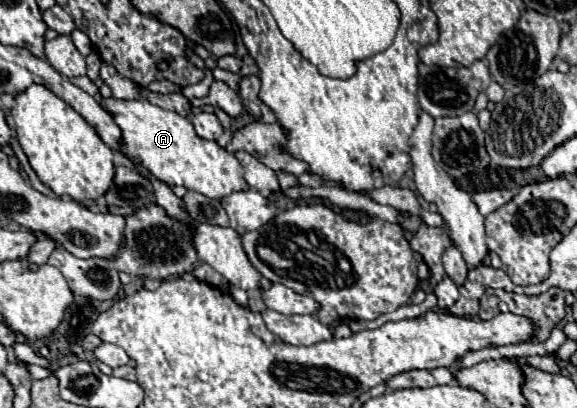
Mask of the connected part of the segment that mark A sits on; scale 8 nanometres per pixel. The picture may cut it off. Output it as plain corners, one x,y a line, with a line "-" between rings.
111,96
103,98
99,104
113,116
115,124
121,128
119,152
127,156
137,168
147,170
153,178
165,182
167,186
185,186
187,190
195,190
207,198
217,200
237,190
249,190
237,158
231,152
223,150
217,142
199,138
189,118
153,106
143,98
117,100

